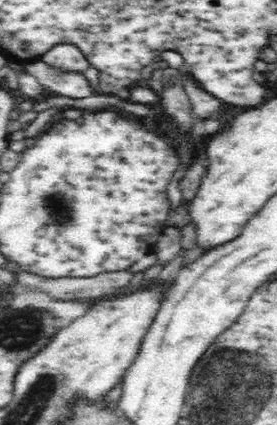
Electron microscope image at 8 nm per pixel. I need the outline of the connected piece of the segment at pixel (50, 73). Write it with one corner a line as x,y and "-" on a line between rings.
34,59
25,64
26,71
35,76
43,88
58,96
87,98
93,96
93,88
83,71
63,70
59,66

